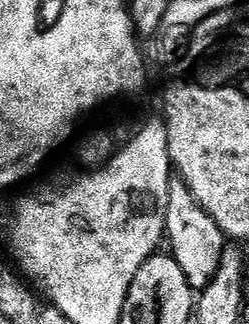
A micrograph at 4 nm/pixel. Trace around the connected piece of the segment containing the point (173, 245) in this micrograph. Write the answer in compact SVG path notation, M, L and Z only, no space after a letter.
M188 194L170 195L169 209L167 210L167 226L165 227L165 240L168 251L173 260L179 262L179 270L183 270L183 278L193 287L194 293L200 294L215 274L219 274L219 262L223 262L223 254L227 247L227 237L223 229L199 206L199 202Z

